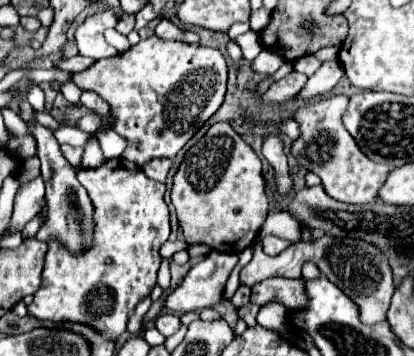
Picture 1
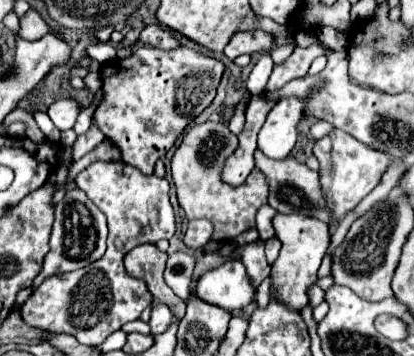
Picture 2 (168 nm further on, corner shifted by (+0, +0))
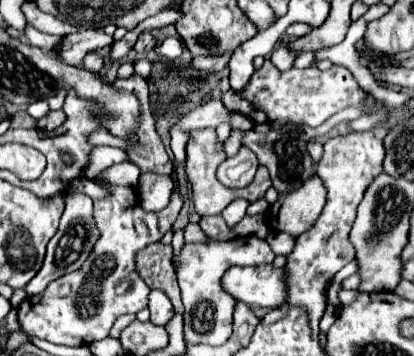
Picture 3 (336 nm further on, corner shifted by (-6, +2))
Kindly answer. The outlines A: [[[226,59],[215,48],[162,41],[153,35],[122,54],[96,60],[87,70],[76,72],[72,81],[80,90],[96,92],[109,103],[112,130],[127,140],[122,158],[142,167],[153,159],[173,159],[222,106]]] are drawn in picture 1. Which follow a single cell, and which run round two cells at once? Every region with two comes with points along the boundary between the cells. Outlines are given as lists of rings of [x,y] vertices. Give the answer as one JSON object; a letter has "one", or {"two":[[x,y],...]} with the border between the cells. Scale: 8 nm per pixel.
{"A":"one"}

